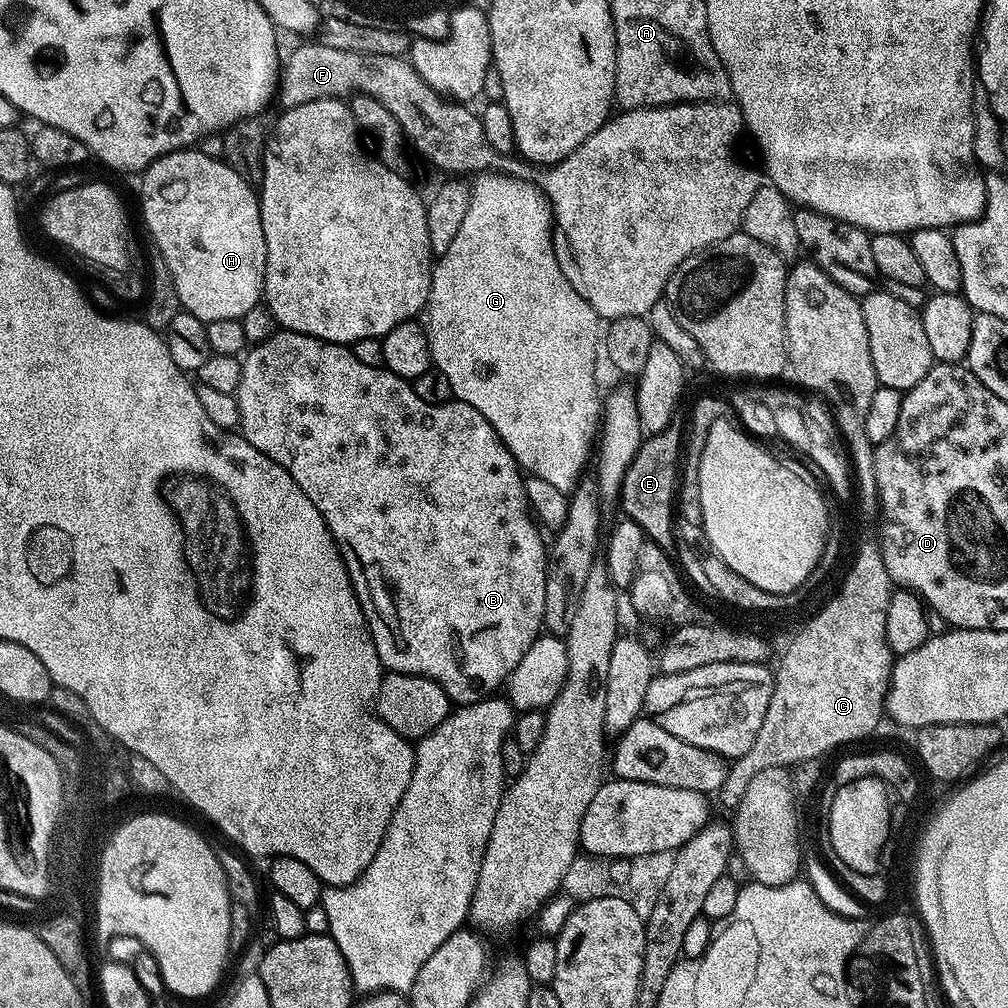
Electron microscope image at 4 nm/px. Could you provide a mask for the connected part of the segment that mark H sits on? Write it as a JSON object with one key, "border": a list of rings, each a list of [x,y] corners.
{"border":[[[181,148],[178,152],[167,152],[159,156],[148,168],[145,168],[140,180],[140,212],[144,215],[144,224],[156,243],[159,259],[166,262],[170,274],[174,278],[174,286],[178,290],[180,307],[185,312],[194,314],[198,319],[205,322],[218,318],[240,319],[254,305],[261,303],[264,294],[264,271],[266,270],[266,238],[262,234],[262,218],[260,217],[260,201],[258,192],[249,181],[243,180],[231,166],[223,159],[207,156],[201,150]]]}

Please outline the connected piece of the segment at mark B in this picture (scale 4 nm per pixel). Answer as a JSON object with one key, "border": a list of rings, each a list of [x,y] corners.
{"border":[[[277,331],[269,340],[249,347],[243,362],[242,382],[234,393],[240,415],[239,435],[250,442],[254,450],[262,450],[266,458],[278,462],[278,466],[282,466],[282,470],[286,470],[290,478],[302,486],[302,494],[310,498],[318,514],[322,514],[338,545],[341,561],[350,574],[352,589],[362,606],[368,633],[372,636],[372,645],[376,647],[381,665],[390,672],[425,676],[433,680],[456,706],[467,706],[489,699],[495,693],[492,691],[507,681],[514,666],[522,662],[526,650],[530,650],[536,637],[541,635],[549,557],[546,540],[544,544],[540,537],[541,529],[530,511],[522,469],[494,426],[490,426],[490,422],[486,422],[486,418],[482,418],[474,406],[466,406],[466,402],[461,400],[453,398],[446,404],[422,402],[422,398],[414,394],[409,381],[394,375],[383,366],[362,366],[362,362],[354,358],[351,347],[331,344],[301,332]]]}

